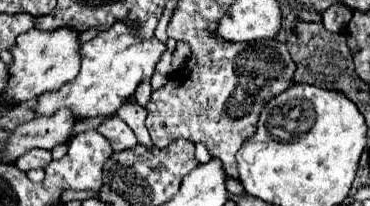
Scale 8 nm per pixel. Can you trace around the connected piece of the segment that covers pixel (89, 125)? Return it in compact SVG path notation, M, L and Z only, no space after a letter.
M94 117L77 122L73 128L73 135L71 138L89 129L96 129L106 118L108 117Z

